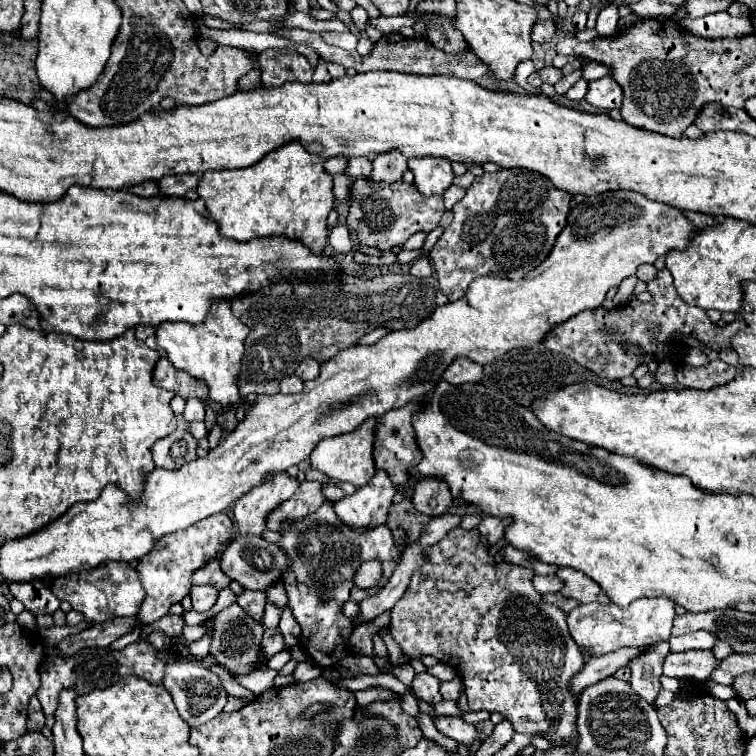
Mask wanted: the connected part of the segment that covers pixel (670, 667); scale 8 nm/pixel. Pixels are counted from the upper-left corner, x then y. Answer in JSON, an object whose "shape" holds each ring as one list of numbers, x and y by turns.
{"shape":[[712,651,668,653,668,657,664,657,664,675,674,679,708,681,716,665,718,665,718,659,714,659]]}

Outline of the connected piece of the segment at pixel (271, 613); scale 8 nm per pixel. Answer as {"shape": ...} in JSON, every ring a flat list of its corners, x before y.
{"shape":[[267,602,264,609,263,619,264,627,276,629,278,627,281,614,282,614,281,609,278,609,278,607,272,605,272,603]]}

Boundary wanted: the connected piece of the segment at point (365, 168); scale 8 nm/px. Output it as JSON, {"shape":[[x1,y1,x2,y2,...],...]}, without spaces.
{"shape":[[352,157,350,161,348,161,348,167,346,167,346,171,348,171,348,175,352,177,352,179,356,179,356,177,368,177,370,173,372,173,372,161,368,159,368,157]]}

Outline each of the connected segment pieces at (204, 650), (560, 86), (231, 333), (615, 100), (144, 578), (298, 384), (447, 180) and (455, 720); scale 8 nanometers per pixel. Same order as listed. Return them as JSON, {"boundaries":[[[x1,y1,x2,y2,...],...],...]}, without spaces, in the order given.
{"boundaries":[[[202,637,202,641,190,643,190,653,192,655,198,655,198,657,204,657,204,655,208,655,210,643,212,643,212,637]],[[581,68,574,71,570,75,564,76,558,83,555,85,556,95,562,95,566,93,582,76]],[[216,301,216,305,212,305,208,317,200,325,160,323,156,327,158,347,166,351,168,361,178,371,186,371,192,377,198,377,198,381,204,381,208,385,208,397,224,409,224,413,216,413,216,423,226,433,232,433,236,429,236,409,246,401,244,397,240,397,238,389,238,373,244,357,246,337,248,329,240,321,236,321,228,301]],[[604,75,588,83,586,101,600,109,620,109,624,99,624,91,612,75]],[[216,513,212,517,206,517,204,521,198,521,196,525,190,525,184,531,160,537,160,541,156,543,156,549,152,549,152,553,144,555,136,565,140,583,144,585,144,591,146,591,142,607,136,613,136,629,132,629,132,633,126,633,124,637,116,639,110,645,110,649,124,649,126,645,138,641,142,625,150,625,150,623,158,621,160,617,164,617,168,613,172,603,180,603,182,597,188,595,188,591,190,591,190,571,204,567,208,559,216,559,230,539,232,539,232,519,226,513]],[[296,375,292,377,286,377,282,383,280,383,280,391,286,393,286,395,292,395,292,393,300,393,304,389,304,383,302,379,298,379]],[[412,157,408,169,414,173,414,185,422,195,442,195,454,179,452,163,444,157]],[[440,715,440,717,434,717,434,725,442,735,446,735,446,737,458,741,458,743,470,743,470,741,480,737,476,727,470,725,470,723,460,721,460,717]]]}

